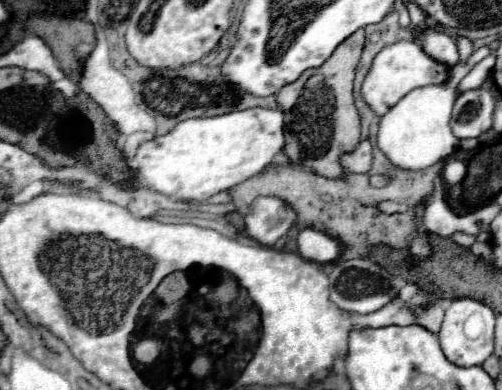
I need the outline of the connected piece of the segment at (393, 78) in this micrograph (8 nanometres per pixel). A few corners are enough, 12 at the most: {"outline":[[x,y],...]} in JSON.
{"outline":[[417,43],[377,53],[361,93],[385,115],[409,91],[443,83],[449,67]]}

